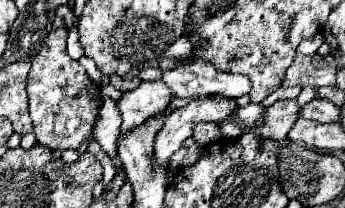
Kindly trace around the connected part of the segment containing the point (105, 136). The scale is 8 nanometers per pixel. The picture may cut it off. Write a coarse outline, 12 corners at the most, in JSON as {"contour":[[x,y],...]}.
{"contour":[[105,99],[93,135],[123,171],[117,159],[121,127],[117,103]]}

